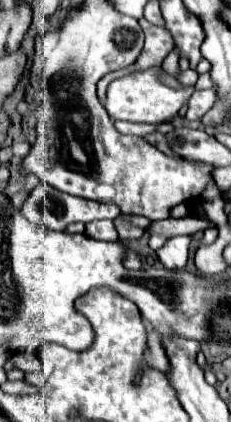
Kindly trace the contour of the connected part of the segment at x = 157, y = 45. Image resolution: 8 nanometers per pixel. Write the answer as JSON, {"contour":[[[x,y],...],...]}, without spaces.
{"contour":[[[140,18],[140,26],[146,34],[146,42],[144,42],[144,48],[138,56],[138,60],[122,70],[116,70],[116,72],[108,72],[100,82],[98,82],[98,98],[102,100],[106,96],[106,88],[112,80],[120,78],[120,76],[126,76],[134,70],[140,70],[140,68],[152,68],[152,66],[158,66],[162,64],[162,60],[168,56],[168,52],[174,48],[174,42],[172,42],[172,36],[168,34],[166,28],[162,26],[154,26],[150,22],[146,22],[144,18]]]}

